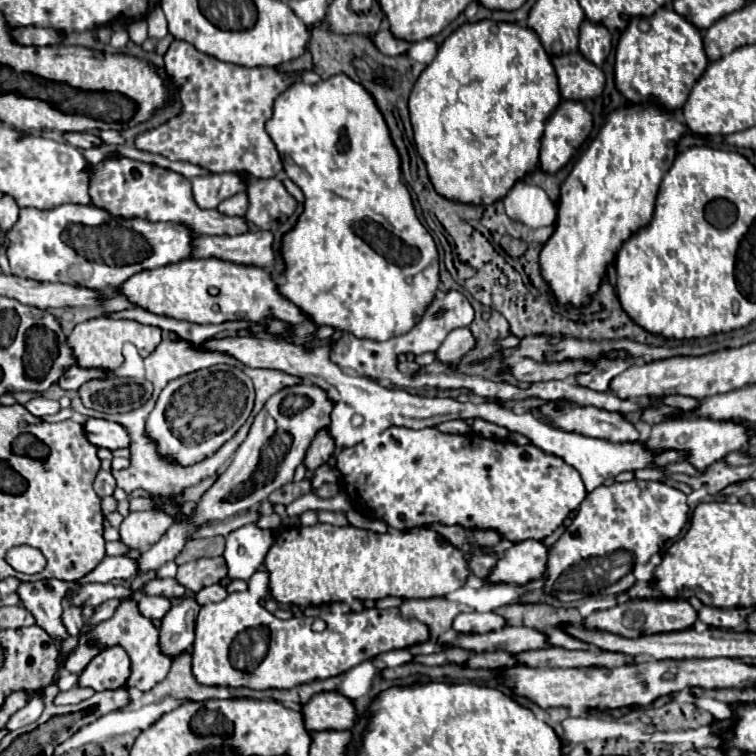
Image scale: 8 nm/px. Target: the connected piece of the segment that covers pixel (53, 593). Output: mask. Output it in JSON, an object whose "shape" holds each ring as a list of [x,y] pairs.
{"shape":[[[39,580],[23,582],[17,588],[17,594],[23,606],[35,616],[37,624],[49,632],[53,638],[65,640],[69,634],[61,624],[61,602],[65,592],[76,589],[83,584],[79,582],[61,582],[61,580]]]}

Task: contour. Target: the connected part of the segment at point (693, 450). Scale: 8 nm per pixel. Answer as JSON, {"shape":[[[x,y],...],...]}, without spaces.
{"shape":[[[693,418],[693,420],[669,420],[653,426],[649,436],[649,450],[685,450],[689,462],[695,470],[703,472],[709,464],[725,458],[729,452],[737,452],[747,444],[745,428],[733,424],[729,420],[709,420],[709,418]]]}

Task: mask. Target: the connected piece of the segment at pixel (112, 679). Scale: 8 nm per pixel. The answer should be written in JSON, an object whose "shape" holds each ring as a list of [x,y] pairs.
{"shape":[[[113,646],[103,650],[89,662],[89,666],[79,676],[79,686],[91,686],[93,690],[119,690],[129,680],[129,674],[131,674],[131,660],[127,652],[121,646]]]}

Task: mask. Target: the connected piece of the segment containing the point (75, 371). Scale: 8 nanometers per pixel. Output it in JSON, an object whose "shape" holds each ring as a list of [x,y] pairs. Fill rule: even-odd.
{"shape":[[[71,366],[61,378],[59,378],[59,386],[67,392],[75,392],[81,384],[93,380],[93,378],[107,378],[109,374],[103,370],[89,370],[89,368],[81,368],[81,366]]]}

